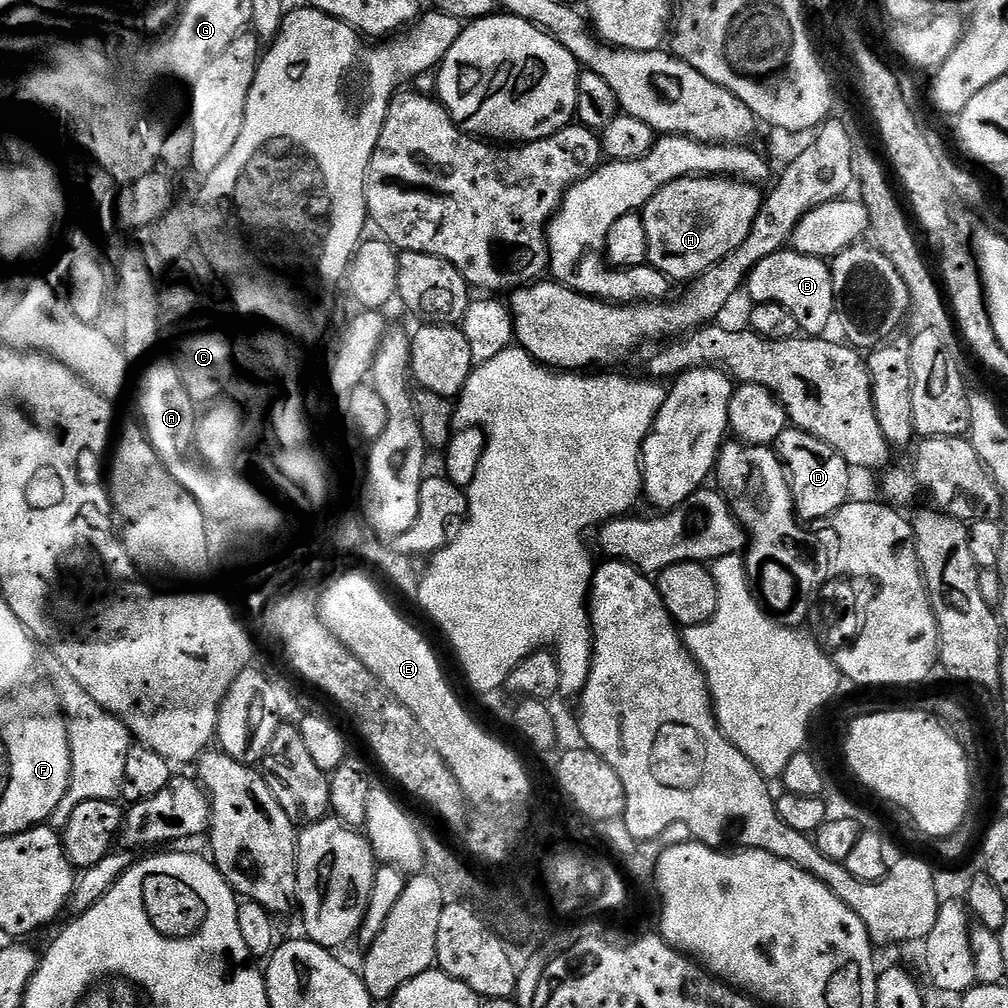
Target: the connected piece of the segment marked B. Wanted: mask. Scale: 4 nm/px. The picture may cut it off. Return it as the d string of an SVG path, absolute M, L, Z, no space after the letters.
M791 250L775 252L754 266L746 281L755 303L778 302L798 318L801 333L816 338L828 328L832 315L838 312L838 293L832 280L831 267L819 256L803 256Z

